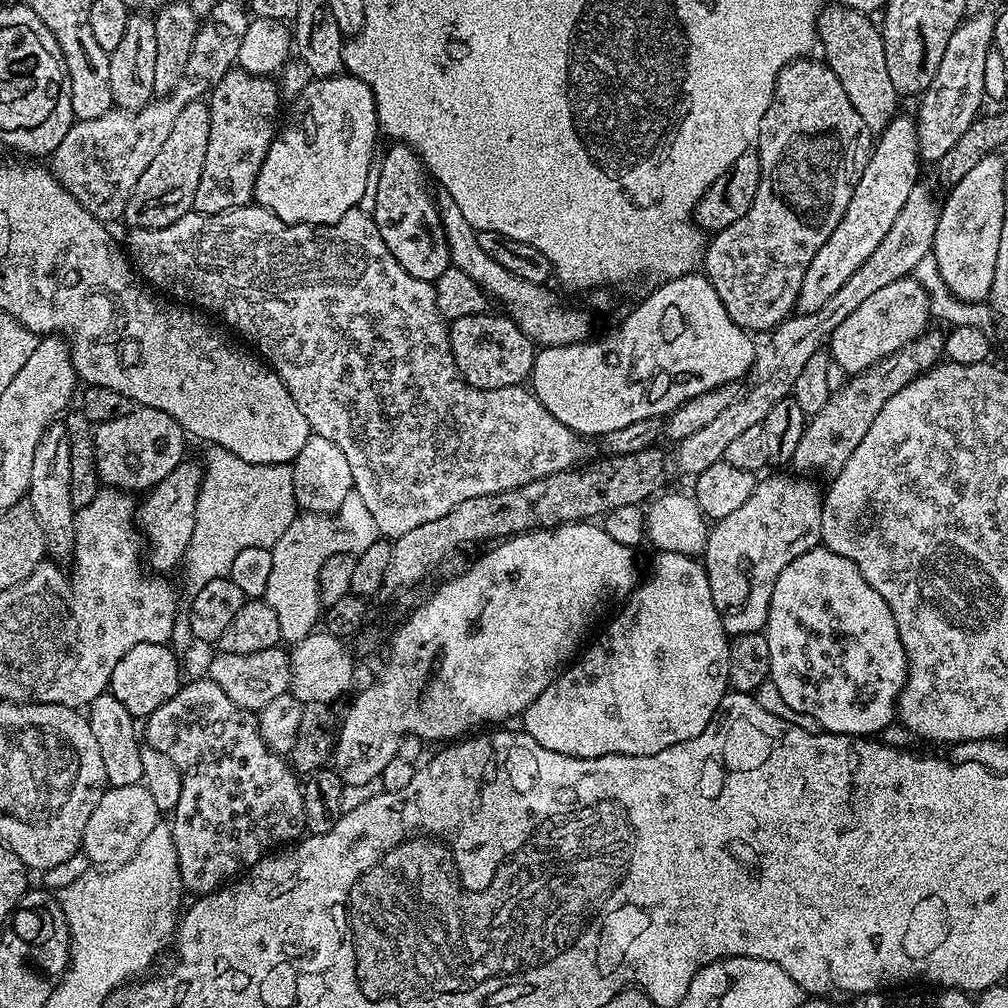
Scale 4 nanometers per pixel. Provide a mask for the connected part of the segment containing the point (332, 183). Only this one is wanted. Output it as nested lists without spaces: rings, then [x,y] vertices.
[[[328,74],[320,79],[324,80],[309,79],[299,96],[291,101],[292,117],[272,141],[256,179],[255,203],[273,212],[284,224],[336,224],[342,214],[361,203],[374,172],[372,151],[376,148],[378,121],[371,86],[347,74]]]

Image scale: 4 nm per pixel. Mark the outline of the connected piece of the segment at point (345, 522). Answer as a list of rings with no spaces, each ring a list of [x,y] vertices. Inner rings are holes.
[[[356,491],[350,493],[337,512],[327,516],[297,515],[286,534],[282,534],[282,538],[278,538],[278,542],[271,547],[274,566],[270,569],[270,582],[262,597],[270,606],[270,610],[278,614],[281,641],[298,642],[317,627],[322,616],[322,605],[316,583],[322,562],[339,552],[349,552],[357,557],[377,538],[374,518],[370,518],[366,502],[362,502]]]

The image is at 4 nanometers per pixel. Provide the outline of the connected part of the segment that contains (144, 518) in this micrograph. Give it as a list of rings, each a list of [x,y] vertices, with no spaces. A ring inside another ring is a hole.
[[[191,458],[185,459],[177,468],[170,470],[162,482],[150,489],[141,506],[139,503],[138,528],[146,541],[146,560],[157,568],[157,573],[168,574],[166,572],[184,559],[186,546],[190,546],[190,534],[194,534],[194,514],[202,481],[203,467]]]

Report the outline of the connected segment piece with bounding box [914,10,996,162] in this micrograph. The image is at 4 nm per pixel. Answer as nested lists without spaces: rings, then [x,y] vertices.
[[[987,10],[969,15],[954,30],[946,46],[946,54],[942,54],[938,74],[934,74],[934,82],[922,93],[920,109],[914,112],[916,141],[920,147],[921,161],[937,162],[942,159],[954,146],[954,142],[957,142],[981,115],[980,103],[985,103],[986,100],[983,88],[986,56],[994,48],[988,32],[994,34],[995,25],[996,16]]]

